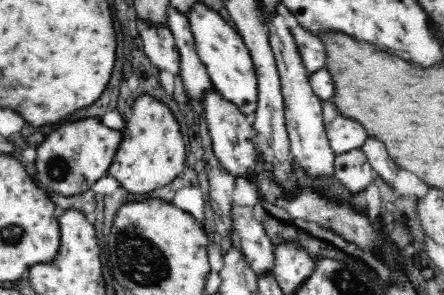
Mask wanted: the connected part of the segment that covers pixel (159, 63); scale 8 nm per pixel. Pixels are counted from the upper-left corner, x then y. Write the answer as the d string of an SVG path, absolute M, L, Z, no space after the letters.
M137 19L143 50L159 71L180 74L180 54L168 26L154 28L152 23Z

